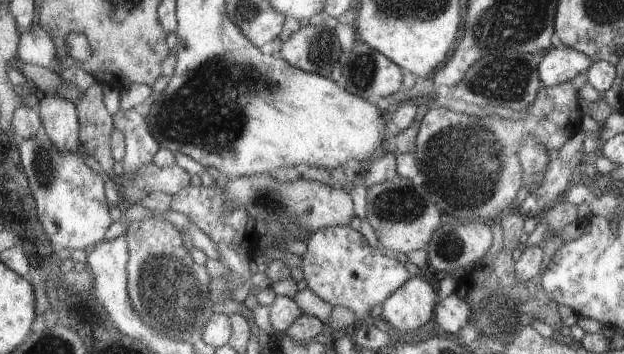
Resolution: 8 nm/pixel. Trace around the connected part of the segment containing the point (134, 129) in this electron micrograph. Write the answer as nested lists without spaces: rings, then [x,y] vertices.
[[[140,108],[132,110],[118,110],[114,117],[116,130],[122,130],[127,144],[127,151],[121,165],[126,170],[141,169],[154,160],[154,154],[160,150],[160,143],[148,130],[147,117]]]

